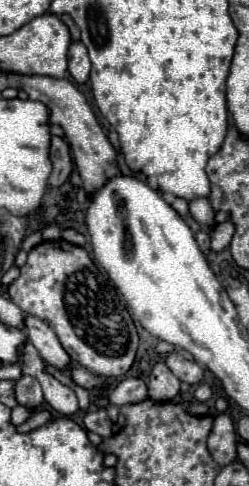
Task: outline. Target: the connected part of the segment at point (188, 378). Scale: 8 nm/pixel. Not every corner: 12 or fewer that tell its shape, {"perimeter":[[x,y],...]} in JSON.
{"perimeter":[[170,353],[166,365],[180,381],[200,383],[204,369],[196,361]]}

